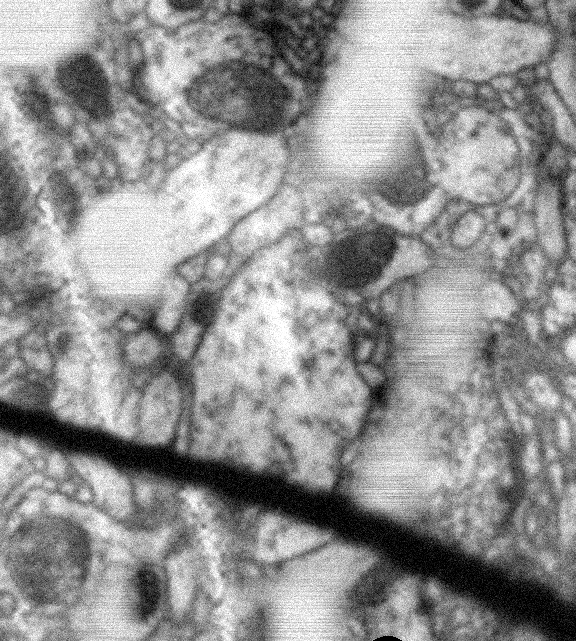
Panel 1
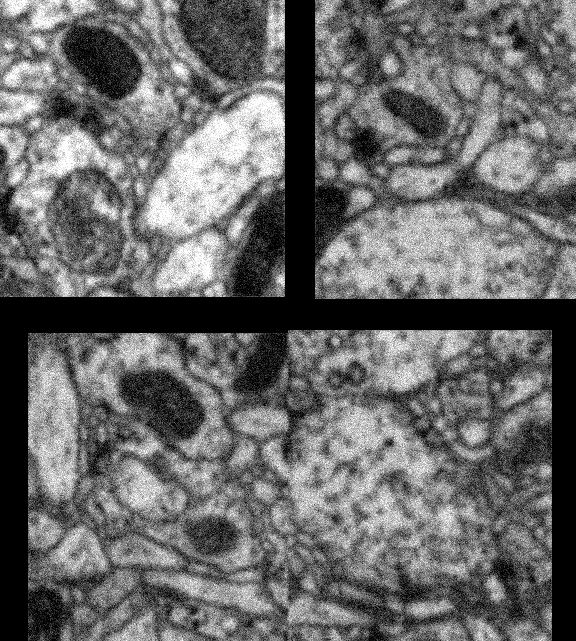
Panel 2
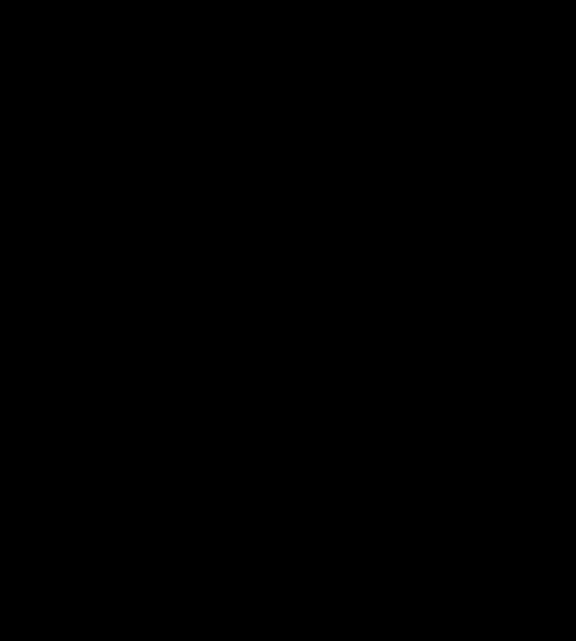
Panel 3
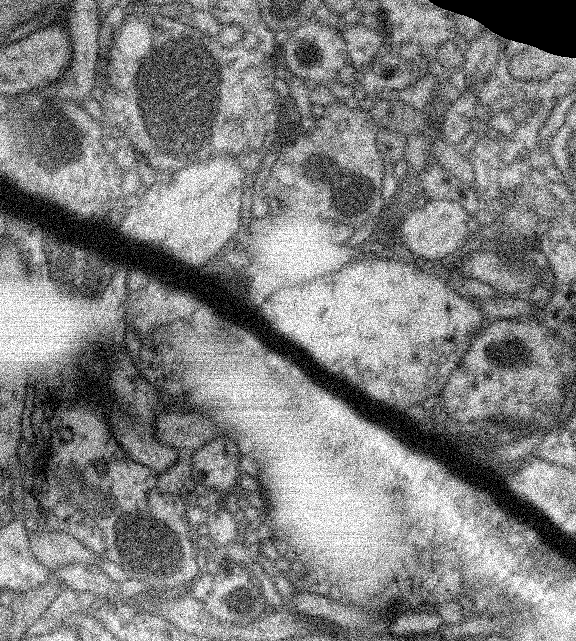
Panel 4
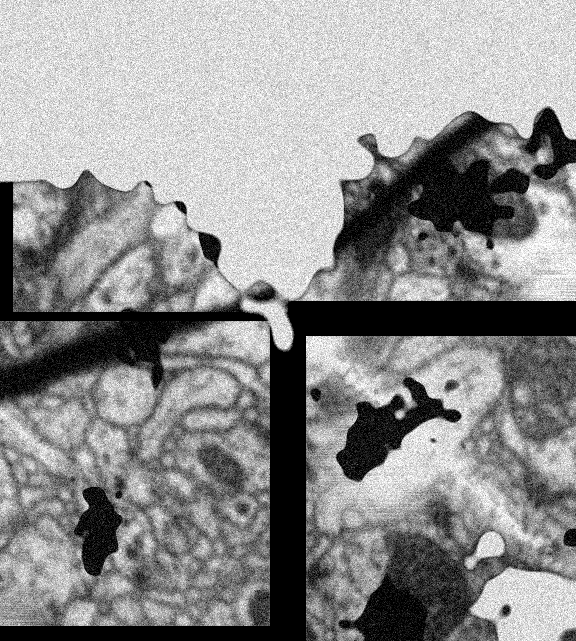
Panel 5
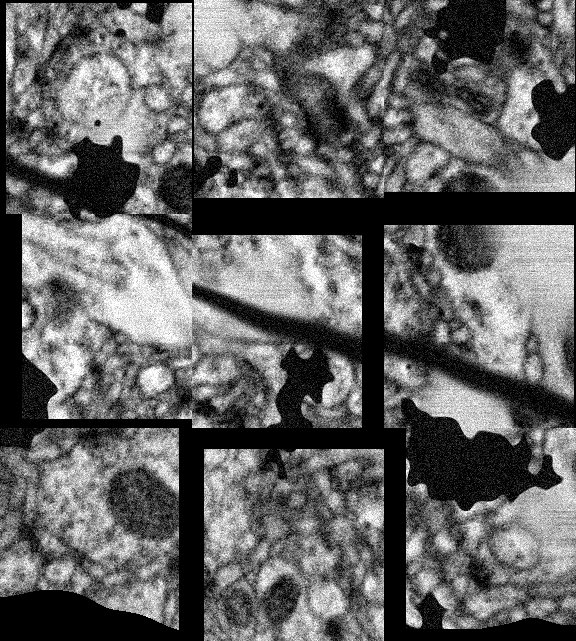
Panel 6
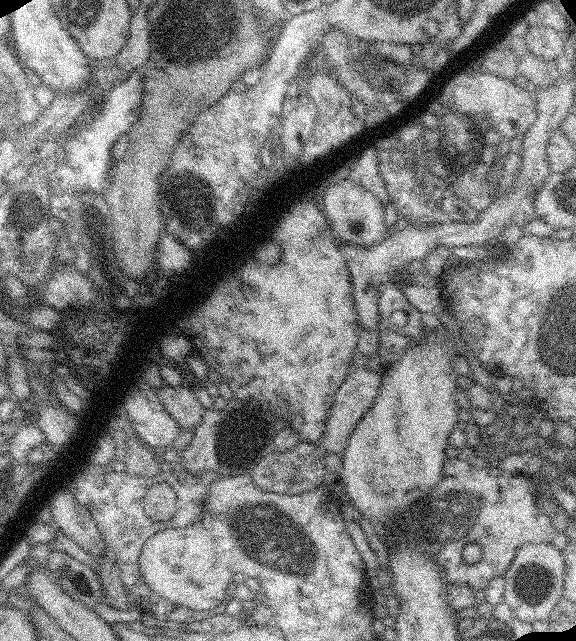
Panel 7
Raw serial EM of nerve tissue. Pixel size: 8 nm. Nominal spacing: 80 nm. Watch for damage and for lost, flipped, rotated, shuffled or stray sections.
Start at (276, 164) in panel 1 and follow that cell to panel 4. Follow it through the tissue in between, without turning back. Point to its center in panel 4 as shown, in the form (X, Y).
(175, 229)

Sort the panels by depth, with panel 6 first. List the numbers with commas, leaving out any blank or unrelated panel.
6, 7, 1, 5, 2, 4

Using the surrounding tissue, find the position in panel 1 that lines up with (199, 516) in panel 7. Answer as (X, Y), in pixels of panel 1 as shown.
(440, 202)

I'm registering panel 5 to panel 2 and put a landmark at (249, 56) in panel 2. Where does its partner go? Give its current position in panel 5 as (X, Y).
(394, 553)

